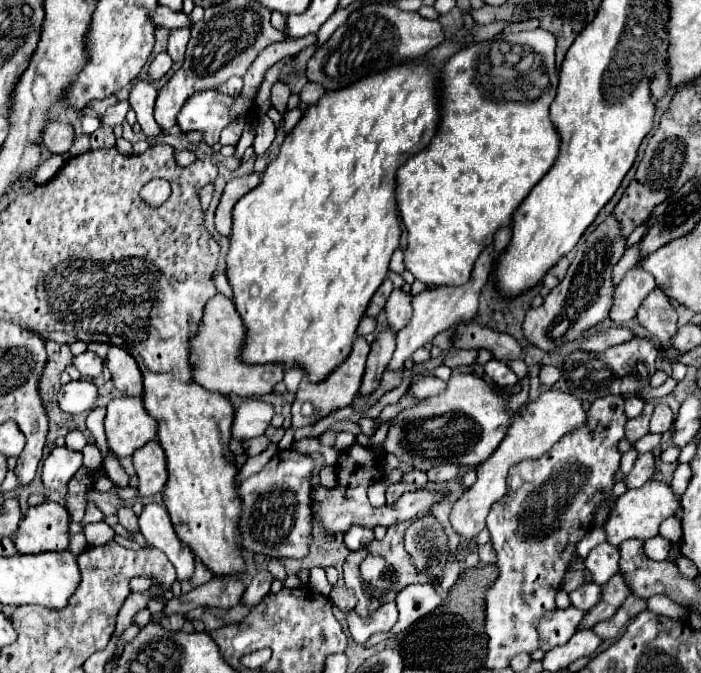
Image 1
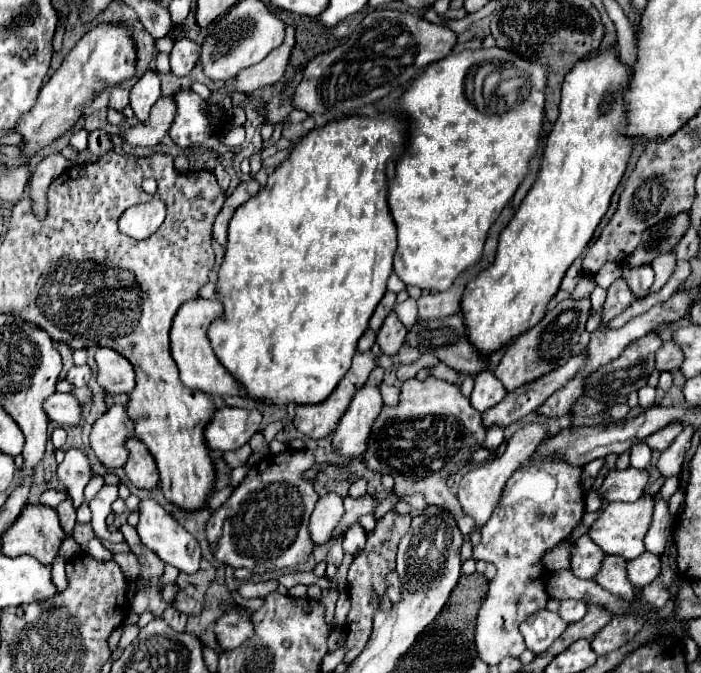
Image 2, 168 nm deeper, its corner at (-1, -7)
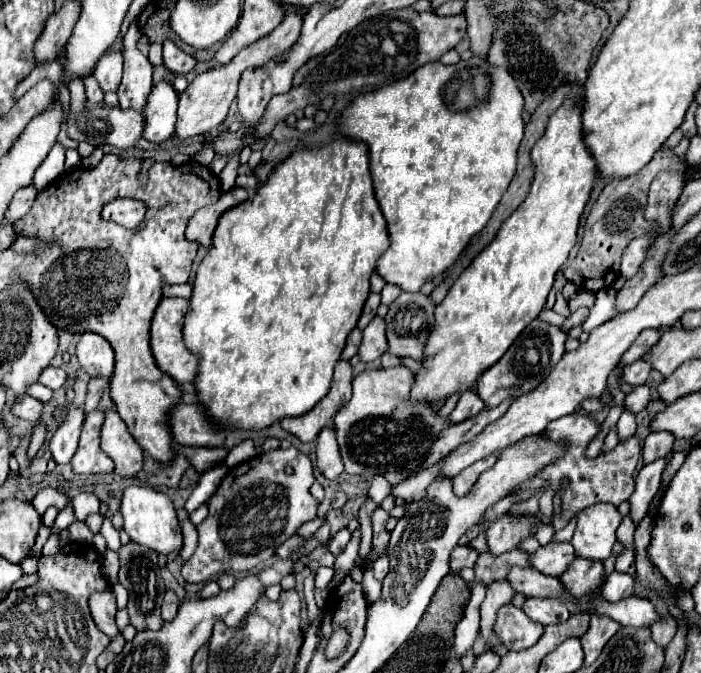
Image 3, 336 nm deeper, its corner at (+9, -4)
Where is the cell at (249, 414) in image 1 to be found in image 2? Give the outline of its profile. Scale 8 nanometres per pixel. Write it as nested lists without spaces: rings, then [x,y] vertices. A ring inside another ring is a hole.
[[[221,407],[213,413],[205,427],[205,443],[209,449],[233,451],[249,443],[253,433],[261,423],[261,413],[257,409],[241,407]]]

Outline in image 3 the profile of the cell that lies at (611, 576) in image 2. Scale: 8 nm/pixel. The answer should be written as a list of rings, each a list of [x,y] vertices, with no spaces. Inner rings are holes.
[[[577,558],[575,564],[571,564],[569,570],[565,572],[565,576],[561,576],[559,580],[565,582],[565,586],[571,594],[577,592],[577,596],[583,596],[603,584],[605,568],[603,568],[603,562],[599,562],[599,560]]]

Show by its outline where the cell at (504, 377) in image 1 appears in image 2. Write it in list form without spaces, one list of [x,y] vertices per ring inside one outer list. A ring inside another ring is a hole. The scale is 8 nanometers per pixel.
[[[481,371],[475,377],[475,389],[471,393],[471,403],[481,413],[485,413],[493,405],[497,405],[505,395],[507,395],[507,391],[503,391],[501,383],[495,379],[495,375],[491,371]]]

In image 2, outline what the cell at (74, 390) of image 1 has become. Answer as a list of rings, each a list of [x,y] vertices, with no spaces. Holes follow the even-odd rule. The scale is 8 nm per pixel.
[[[53,393],[43,409],[47,419],[57,425],[77,425],[81,419],[81,405],[73,393]]]

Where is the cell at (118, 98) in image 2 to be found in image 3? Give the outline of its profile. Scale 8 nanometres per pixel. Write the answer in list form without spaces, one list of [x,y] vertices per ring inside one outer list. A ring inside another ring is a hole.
[[[111,52],[97,62],[93,76],[103,92],[115,92],[121,84],[121,72],[123,72],[123,56]]]

